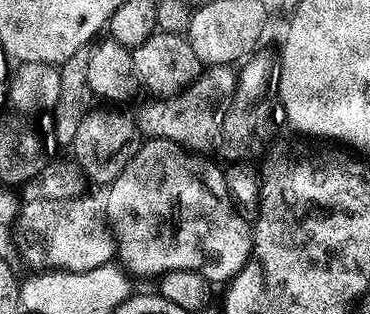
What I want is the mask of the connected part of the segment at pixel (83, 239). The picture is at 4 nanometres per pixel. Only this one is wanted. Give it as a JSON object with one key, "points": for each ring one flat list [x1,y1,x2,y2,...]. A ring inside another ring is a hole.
{"points":[[87,193,68,201,23,202,16,220,16,251,22,254,30,269,61,269,63,271,87,271,107,266,115,258,114,235,106,221,106,213,101,202,98,203]]}

